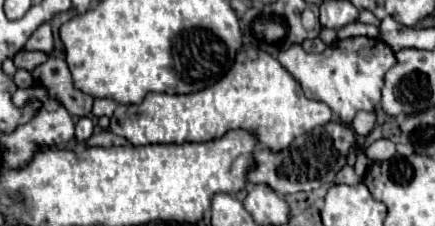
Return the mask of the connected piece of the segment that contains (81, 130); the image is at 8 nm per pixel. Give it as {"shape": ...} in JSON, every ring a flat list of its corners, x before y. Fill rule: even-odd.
{"shape":[[81,117,75,125,75,139,81,143,87,141,91,135,93,135,93,121,89,117]]}

